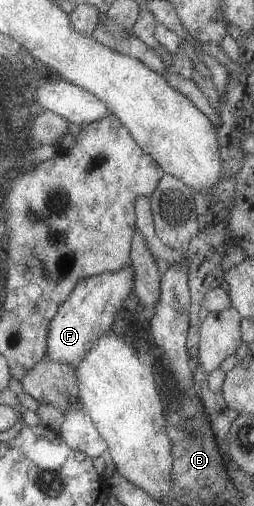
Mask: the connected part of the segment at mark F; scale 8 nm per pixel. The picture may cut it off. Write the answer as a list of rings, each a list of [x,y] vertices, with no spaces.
[[[131,262],[116,272],[103,272],[79,280],[70,296],[57,308],[47,328],[46,356],[57,363],[68,363],[76,367],[83,359],[85,352],[98,338],[106,335],[120,304],[133,288],[133,270]]]

